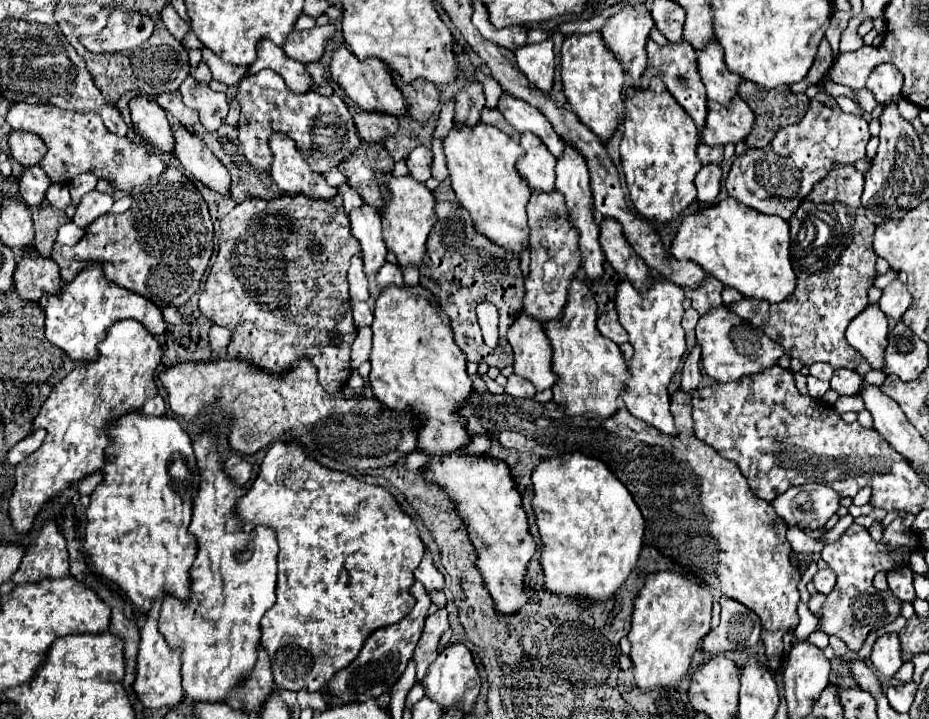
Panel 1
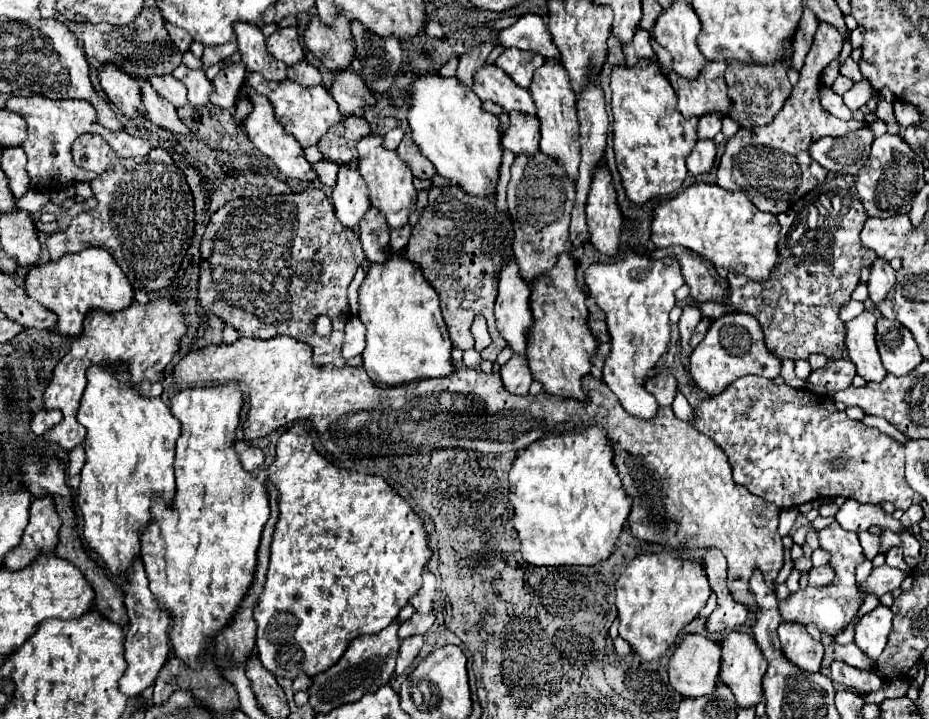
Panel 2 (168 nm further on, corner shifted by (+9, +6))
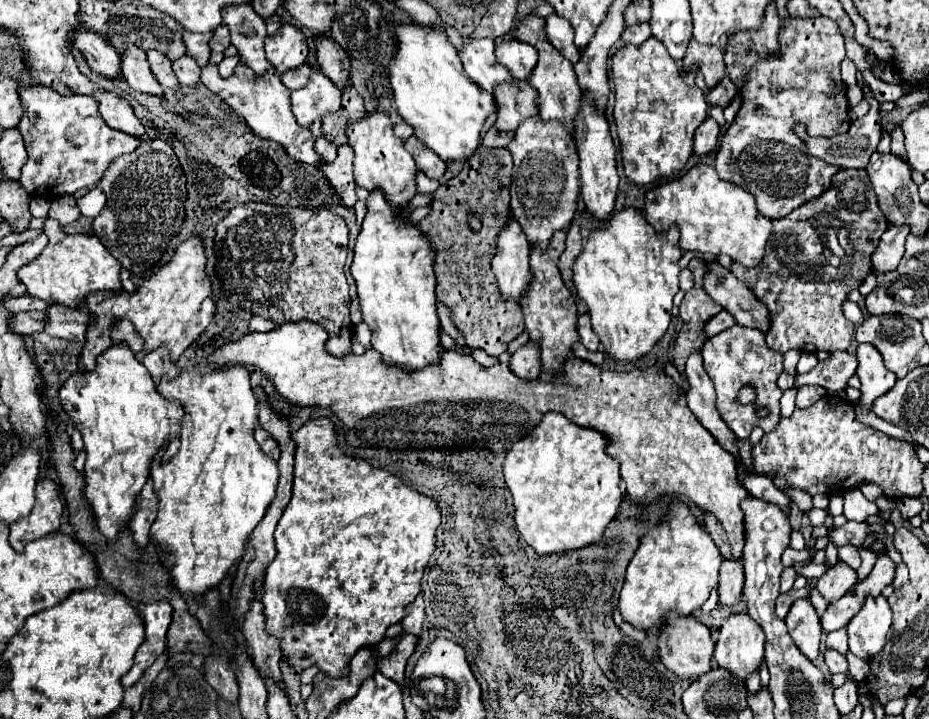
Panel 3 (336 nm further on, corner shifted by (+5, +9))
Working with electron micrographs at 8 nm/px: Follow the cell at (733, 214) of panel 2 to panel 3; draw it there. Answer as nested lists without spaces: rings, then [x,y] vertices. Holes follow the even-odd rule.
[[[698,163],[680,179],[666,181],[646,191],[646,221],[660,233],[676,225],[680,229],[680,249],[714,255],[730,255],[744,267],[756,267],[764,255],[764,243],[772,231],[772,221],[756,209],[756,201],[748,191],[722,181],[712,165]]]

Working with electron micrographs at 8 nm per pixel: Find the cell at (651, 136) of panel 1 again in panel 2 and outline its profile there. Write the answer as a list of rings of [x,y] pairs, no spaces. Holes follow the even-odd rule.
[[[638,62],[634,68],[612,70],[614,154],[626,196],[634,204],[676,194],[686,180],[686,158],[696,146],[698,120],[686,120],[676,102],[676,92],[656,62]]]

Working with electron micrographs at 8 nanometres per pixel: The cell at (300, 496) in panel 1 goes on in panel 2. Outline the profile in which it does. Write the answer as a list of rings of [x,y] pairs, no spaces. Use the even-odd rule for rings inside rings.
[[[298,422],[292,428],[288,428],[276,446],[276,456],[272,460],[270,466],[266,466],[266,478],[272,486],[276,486],[278,490],[278,522],[274,528],[274,536],[272,536],[272,546],[270,546],[270,566],[268,566],[268,574],[266,574],[266,584],[264,584],[264,592],[260,594],[260,600],[254,608],[254,618],[258,622],[258,634],[256,634],[256,650],[258,650],[258,658],[264,664],[266,670],[270,670],[276,678],[296,678],[298,672],[308,674],[310,678],[316,676],[318,672],[328,670],[332,664],[336,664],[344,650],[348,648],[348,644],[362,634],[376,634],[382,628],[386,628],[402,610],[402,606],[408,604],[408,600],[418,592],[420,584],[422,584],[422,570],[430,558],[430,550],[428,550],[428,536],[422,528],[420,518],[412,512],[412,508],[408,506],[408,502],[398,496],[380,476],[368,476],[368,474],[360,474],[360,472],[348,472],[342,468],[332,466],[330,462],[326,462],[322,456],[318,456],[318,452],[312,446],[310,436],[304,430],[304,424]]]

